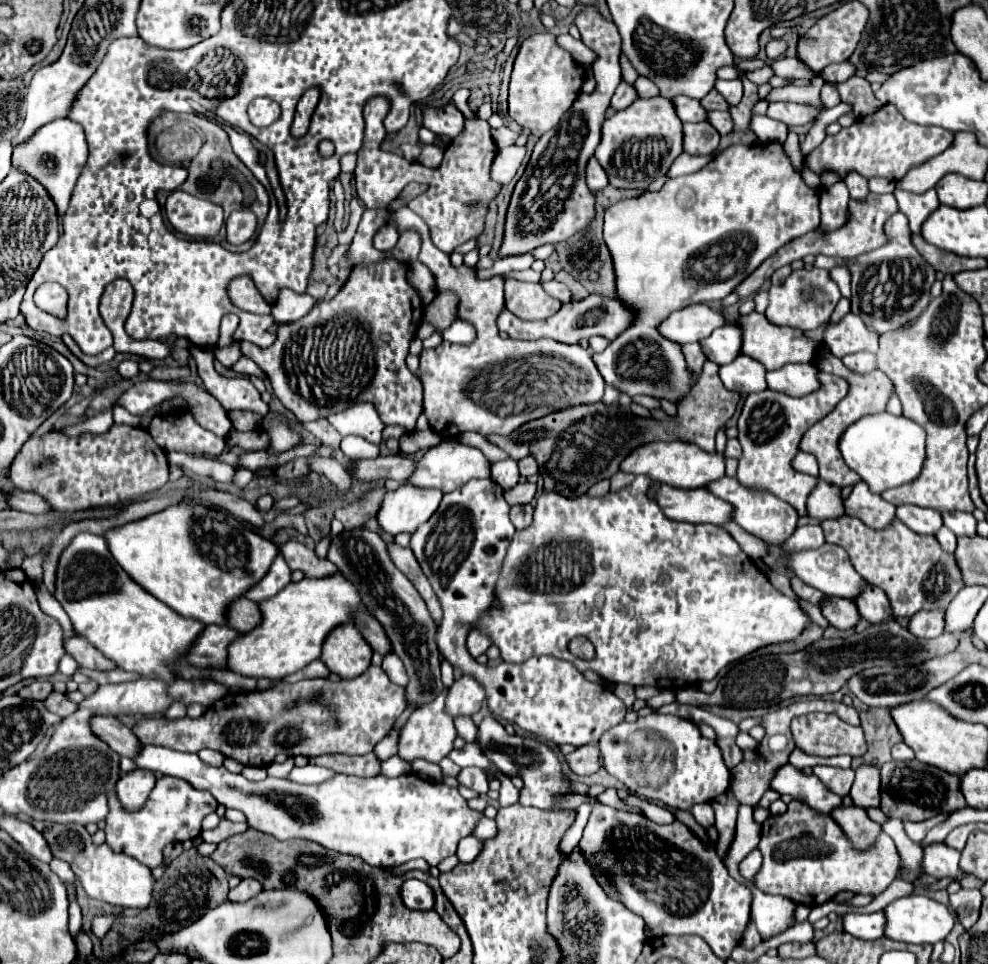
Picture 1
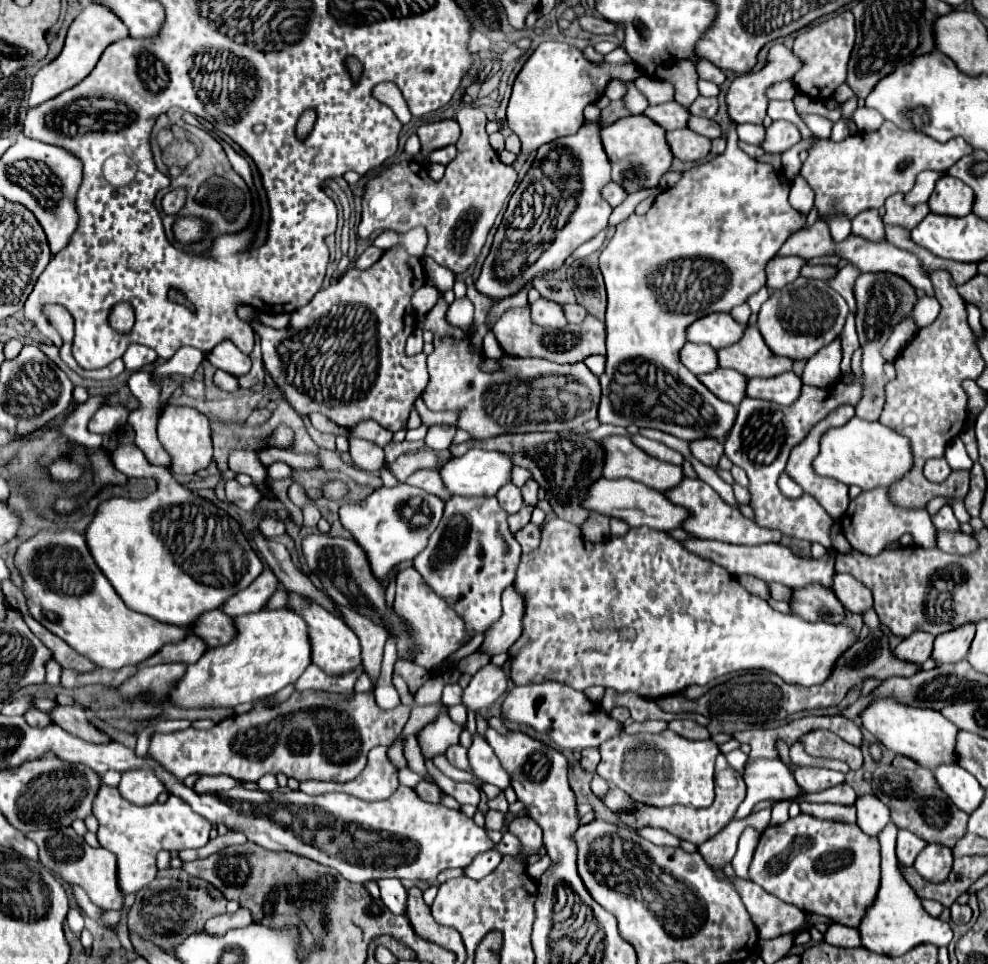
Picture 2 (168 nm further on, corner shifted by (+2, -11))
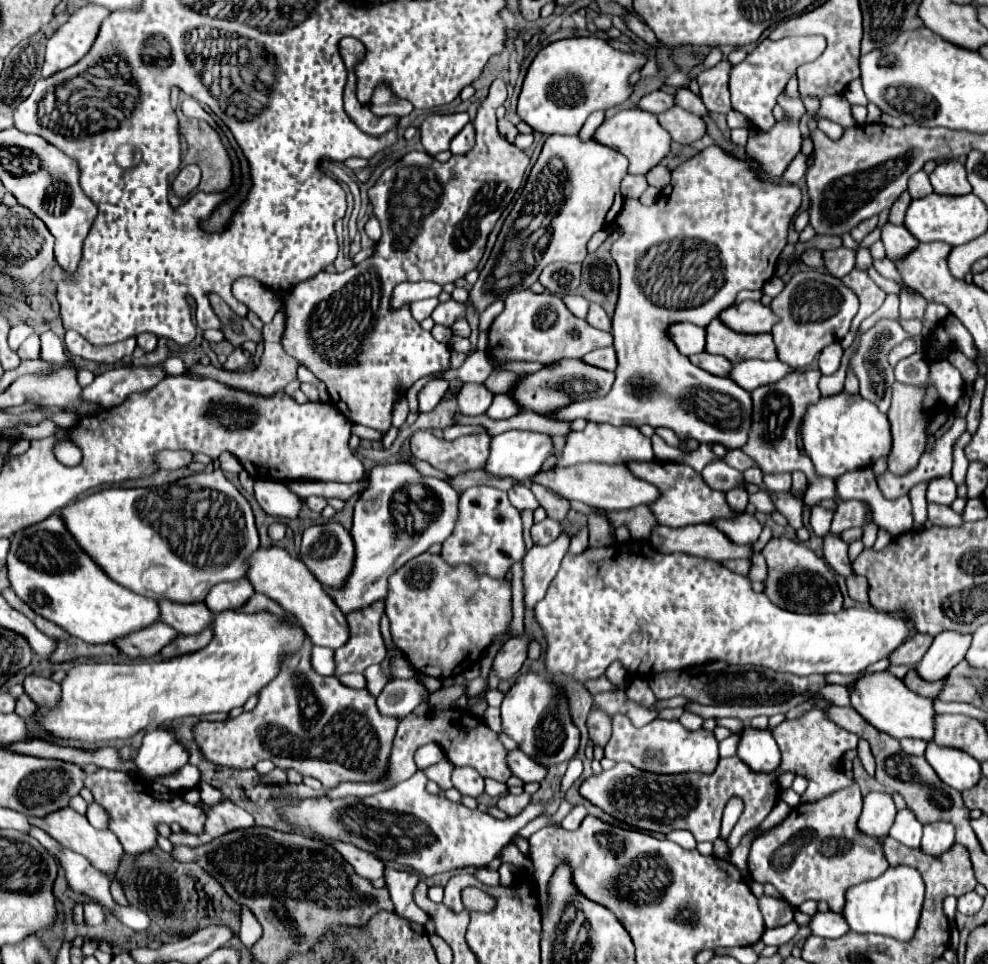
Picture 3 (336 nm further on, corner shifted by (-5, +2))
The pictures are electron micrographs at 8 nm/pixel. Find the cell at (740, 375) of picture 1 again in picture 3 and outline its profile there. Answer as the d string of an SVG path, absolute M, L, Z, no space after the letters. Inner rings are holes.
M709 352L693 354L693 356L689 356L689 360L693 364L697 364L699 368L703 368L715 376L723 376L723 378L729 378L729 374L733 370L733 364L725 356L717 356L717 354L709 354Z

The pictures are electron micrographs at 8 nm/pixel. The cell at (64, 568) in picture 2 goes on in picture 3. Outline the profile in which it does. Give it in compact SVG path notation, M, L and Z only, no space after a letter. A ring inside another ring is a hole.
M53 514L11 538L7 556L9 580L15 594L37 614L89 644L111 644L161 620L159 604L111 580L101 566L77 544L61 514Z

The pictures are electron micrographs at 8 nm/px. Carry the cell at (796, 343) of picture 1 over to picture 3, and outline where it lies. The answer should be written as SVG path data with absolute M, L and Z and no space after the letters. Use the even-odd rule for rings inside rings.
M717 318L707 326L707 352L721 354L733 364L751 358L777 360L777 348L769 332L763 334L739 334L721 324Z

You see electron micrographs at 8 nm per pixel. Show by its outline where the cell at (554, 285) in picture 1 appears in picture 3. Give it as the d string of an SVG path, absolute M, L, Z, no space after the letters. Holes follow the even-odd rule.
M589 304L589 312L587 312L587 322L595 328L601 330L611 330L611 318L607 318L605 310L599 304Z

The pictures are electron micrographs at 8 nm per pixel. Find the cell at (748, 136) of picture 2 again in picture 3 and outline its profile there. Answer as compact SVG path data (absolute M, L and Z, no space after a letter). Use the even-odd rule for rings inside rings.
M731 110L727 114L727 124L729 124L729 128L747 128L747 130L753 128L753 124L749 124L749 120L745 116L741 116L739 112L735 112L735 110Z

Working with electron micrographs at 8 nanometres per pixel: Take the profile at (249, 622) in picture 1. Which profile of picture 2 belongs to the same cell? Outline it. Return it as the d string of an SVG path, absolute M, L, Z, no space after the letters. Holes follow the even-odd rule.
M216 609L210 613L202 613L202 617L198 617L198 623L194 623L192 633L196 637L202 637L208 647L220 647L234 639L236 629L234 621L220 609Z

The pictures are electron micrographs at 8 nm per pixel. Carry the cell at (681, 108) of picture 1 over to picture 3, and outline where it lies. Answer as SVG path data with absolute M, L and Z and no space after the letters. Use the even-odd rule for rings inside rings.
M657 90L657 92L651 92L651 94L643 96L641 102L639 102L639 106L643 110L653 112L653 114L661 114L661 112L665 112L665 110L669 110L669 108L675 106L675 96L663 92L663 90Z

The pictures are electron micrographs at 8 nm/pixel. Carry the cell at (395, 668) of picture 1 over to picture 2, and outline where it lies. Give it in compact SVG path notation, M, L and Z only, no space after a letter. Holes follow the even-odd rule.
M398 659L396 661L396 667L394 667L394 673L402 675L408 683L408 689L410 691L418 691L428 679L430 679L430 673L410 661L404 661L404 659Z

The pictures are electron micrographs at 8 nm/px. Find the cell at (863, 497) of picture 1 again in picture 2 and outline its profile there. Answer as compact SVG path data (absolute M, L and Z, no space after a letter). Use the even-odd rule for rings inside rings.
M870 489L870 491L860 493L856 499L852 499L850 509L842 517L842 531L846 539L850 541L852 549L866 555L878 555L882 549L886 549L888 543L900 539L904 533L910 533L916 545L936 547L936 539L934 539L936 529L930 521L928 511L926 509L918 509L918 511L898 509L898 505L890 501L888 489Z

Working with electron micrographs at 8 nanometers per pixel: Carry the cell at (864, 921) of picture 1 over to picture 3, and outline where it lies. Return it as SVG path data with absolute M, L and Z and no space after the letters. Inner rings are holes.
M817 912L811 920L811 930L823 938L841 938L849 932L849 924L843 914L837 912Z

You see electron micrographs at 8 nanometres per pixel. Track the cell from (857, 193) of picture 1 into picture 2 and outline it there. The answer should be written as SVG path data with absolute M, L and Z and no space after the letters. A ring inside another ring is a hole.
M876 209L862 211L860 215L856 215L854 221L852 221L852 233L858 233L860 237L866 237L868 241L882 241L882 239L886 239L884 223L882 223L882 219L880 219Z

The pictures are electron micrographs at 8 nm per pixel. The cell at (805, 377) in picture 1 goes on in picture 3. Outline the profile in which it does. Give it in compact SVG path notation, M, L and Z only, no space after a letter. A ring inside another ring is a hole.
M747 360L745 364L735 364L729 378L735 380L747 392L751 392L759 386L783 380L789 374L793 374L793 368L789 364L781 364L781 360L771 360L771 362Z

